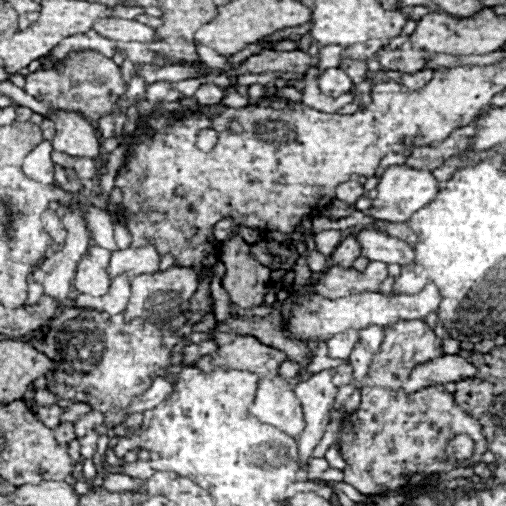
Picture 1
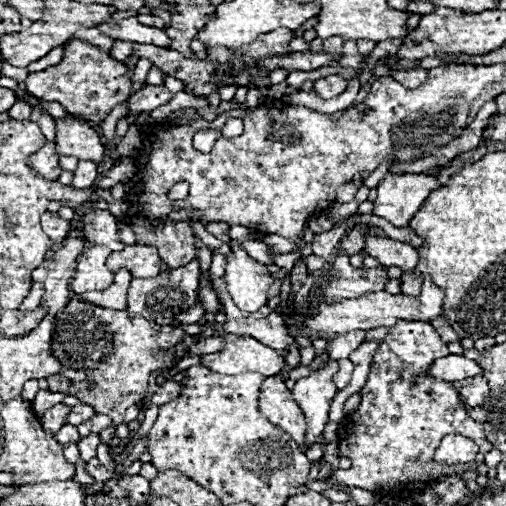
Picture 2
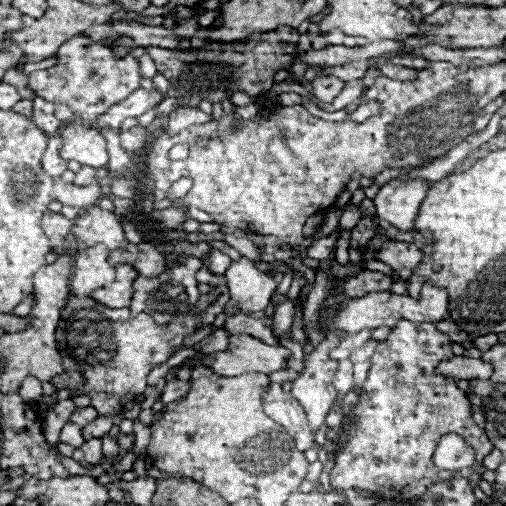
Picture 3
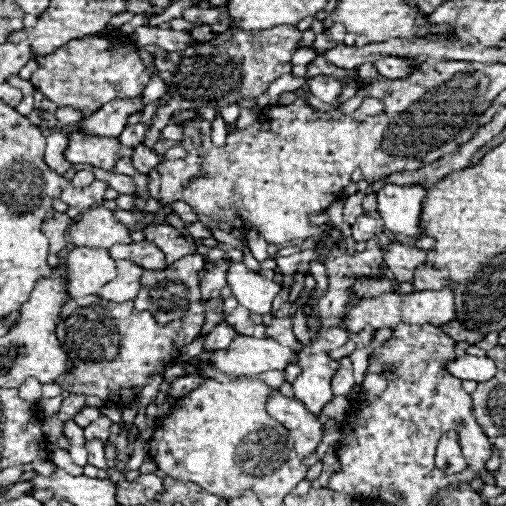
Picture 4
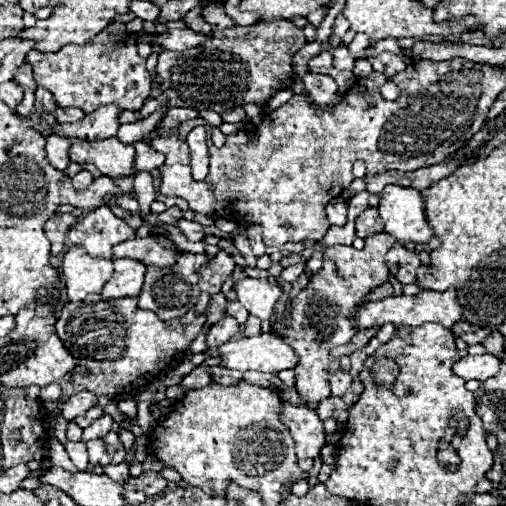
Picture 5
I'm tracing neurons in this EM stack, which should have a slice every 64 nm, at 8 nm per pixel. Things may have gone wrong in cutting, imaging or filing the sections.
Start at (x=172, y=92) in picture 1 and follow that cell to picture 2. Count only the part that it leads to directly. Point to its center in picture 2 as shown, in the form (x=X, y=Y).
(x=152, y=96)

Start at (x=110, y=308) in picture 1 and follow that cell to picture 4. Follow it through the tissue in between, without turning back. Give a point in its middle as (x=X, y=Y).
(x=124, y=289)

